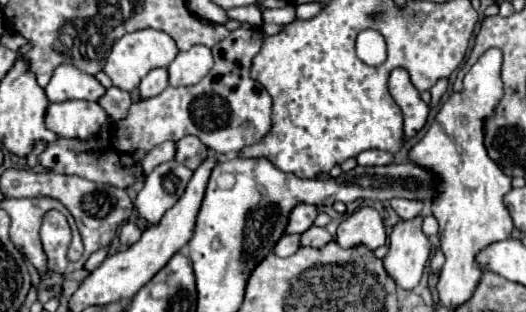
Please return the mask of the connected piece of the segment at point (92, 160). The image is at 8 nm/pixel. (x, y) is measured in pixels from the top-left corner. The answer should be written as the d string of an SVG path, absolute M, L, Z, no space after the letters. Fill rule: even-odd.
M237 28L211 48L215 64L211 72L193 86L167 86L159 96L141 100L133 92L129 116L119 124L111 122L97 136L87 140L51 142L39 162L59 174L75 174L93 182L127 188L141 180L141 158L161 142L177 142L187 134L197 136L215 154L231 156L241 148L257 144L271 128L271 96L251 78L251 60L261 50L265 34L259 28Z

